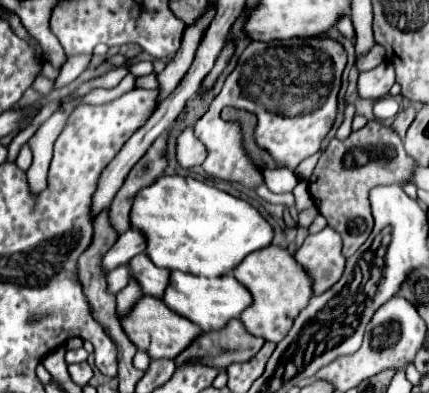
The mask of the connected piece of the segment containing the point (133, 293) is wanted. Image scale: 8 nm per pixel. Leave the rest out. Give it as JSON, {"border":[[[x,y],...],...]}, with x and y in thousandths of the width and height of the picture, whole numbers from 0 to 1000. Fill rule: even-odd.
{"border":[[[305,712],[305,723],[273,748],[273,799],[277,799],[277,804],[282,804],[282,799],[296,799],[329,753],[333,753],[333,748],[329,748],[324,723],[319,723],[315,712]]]}

